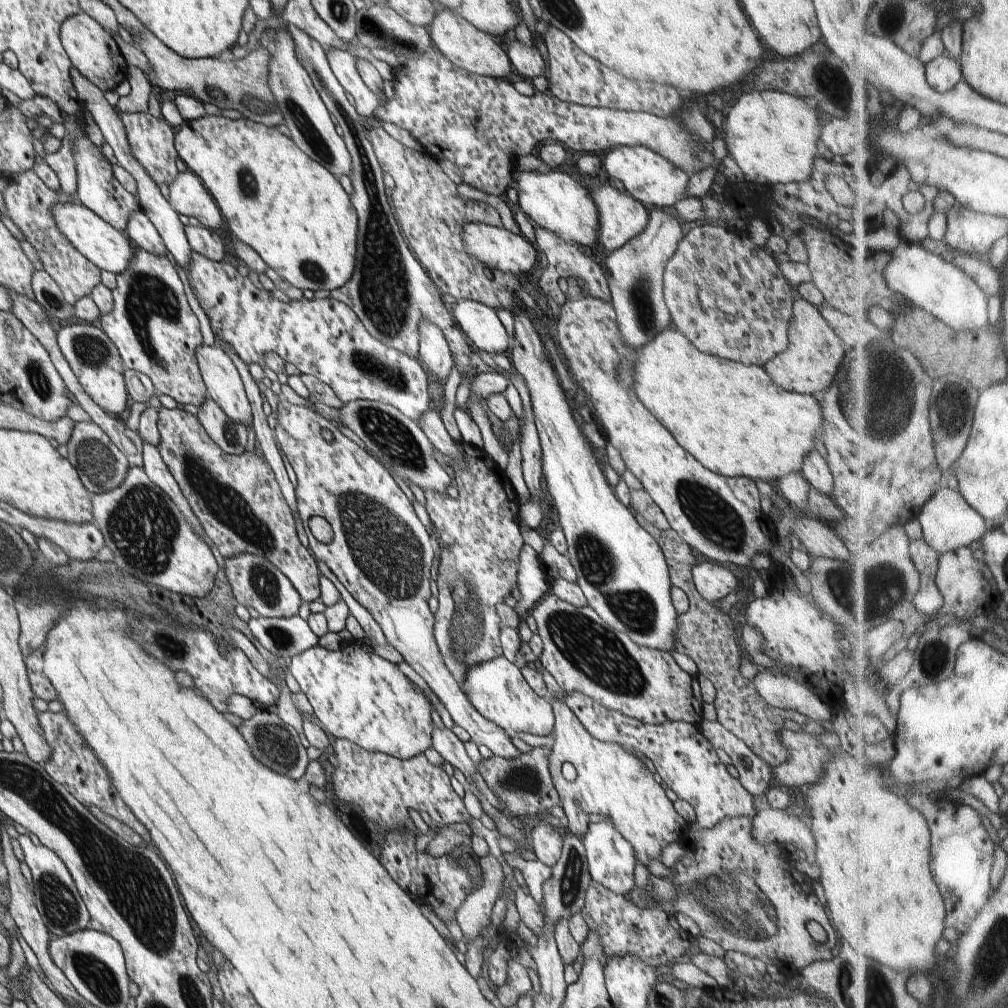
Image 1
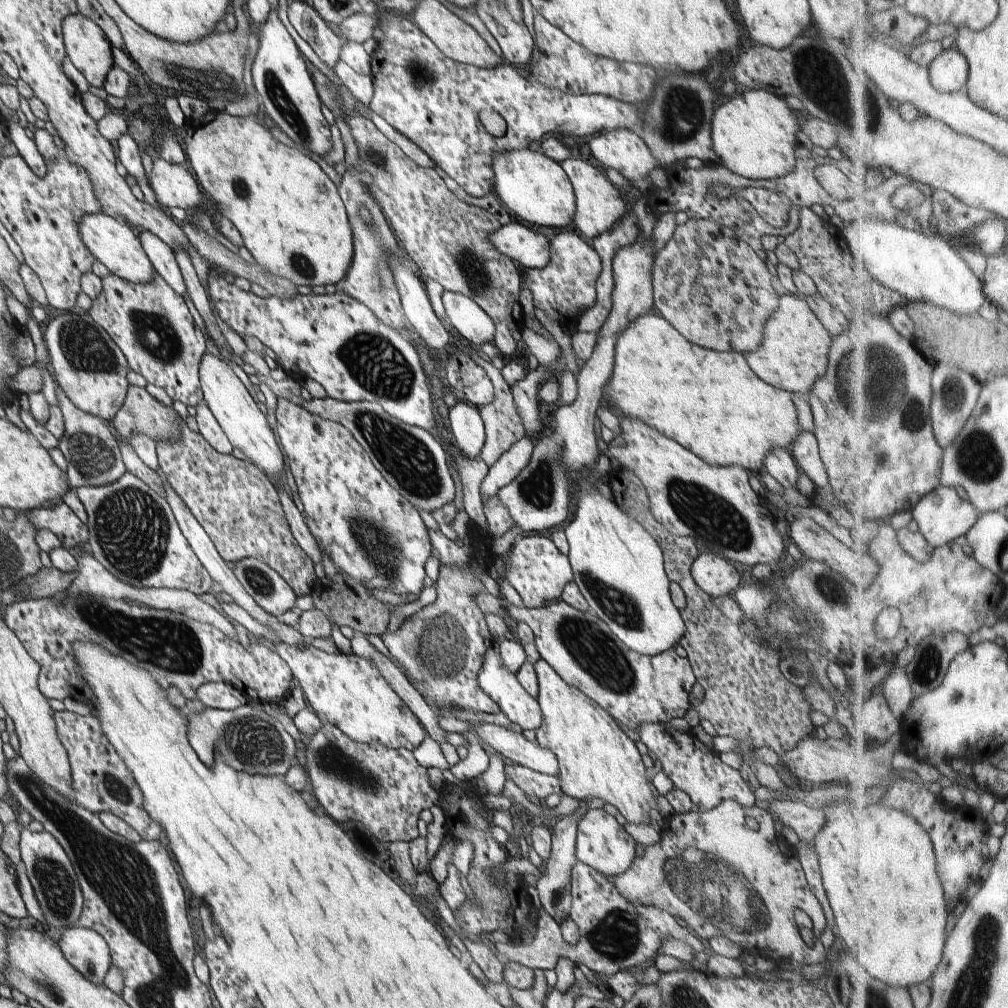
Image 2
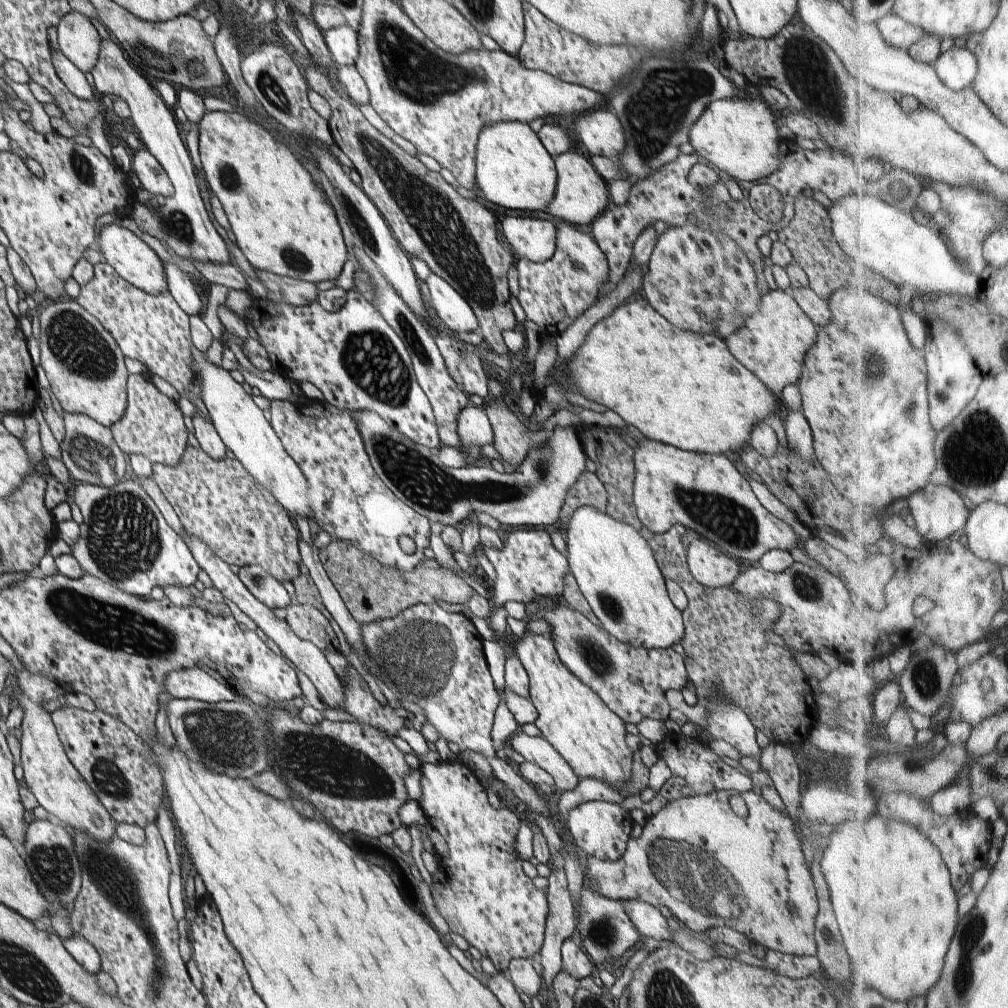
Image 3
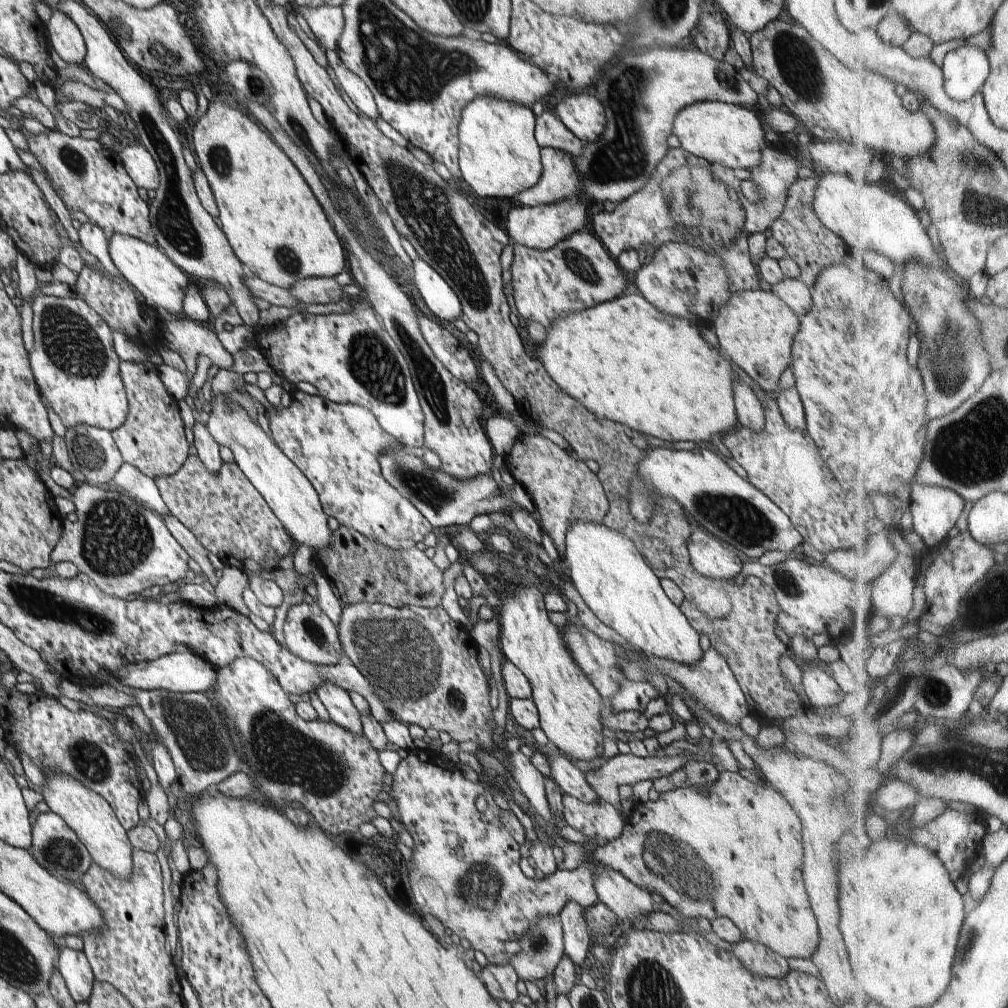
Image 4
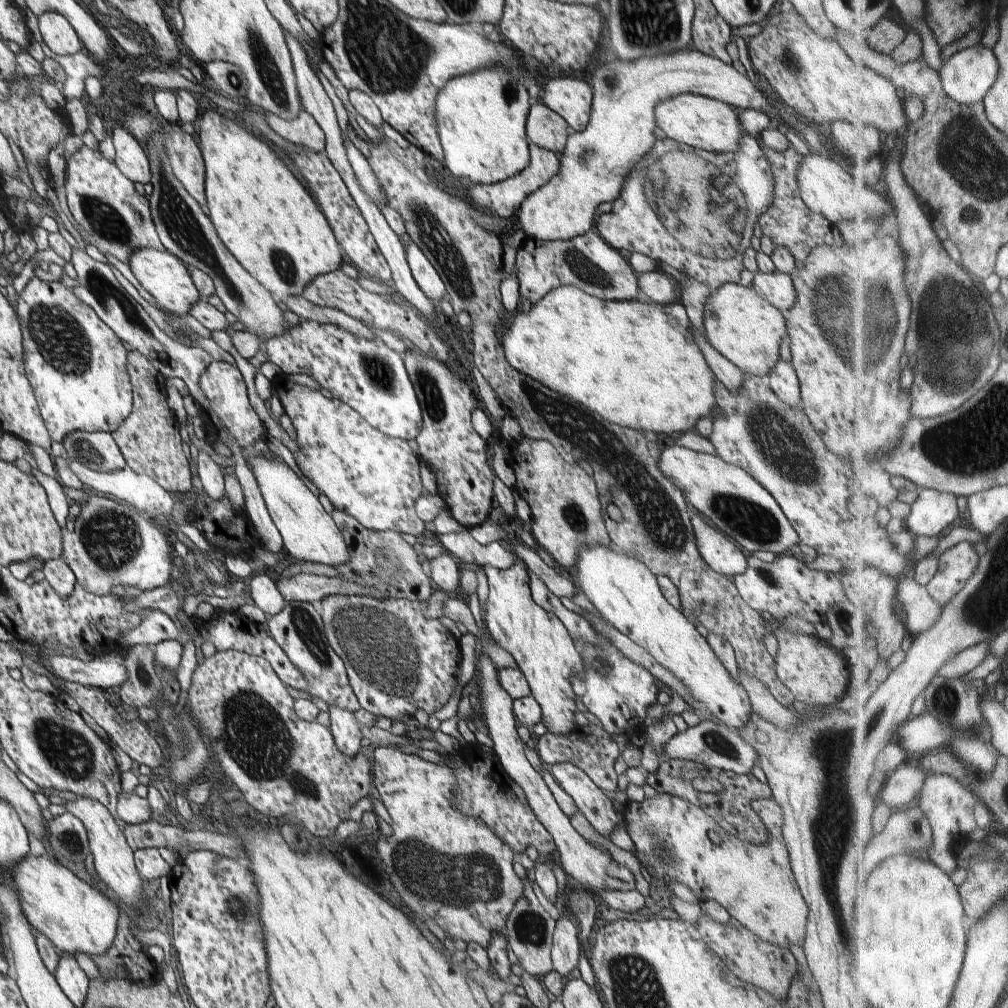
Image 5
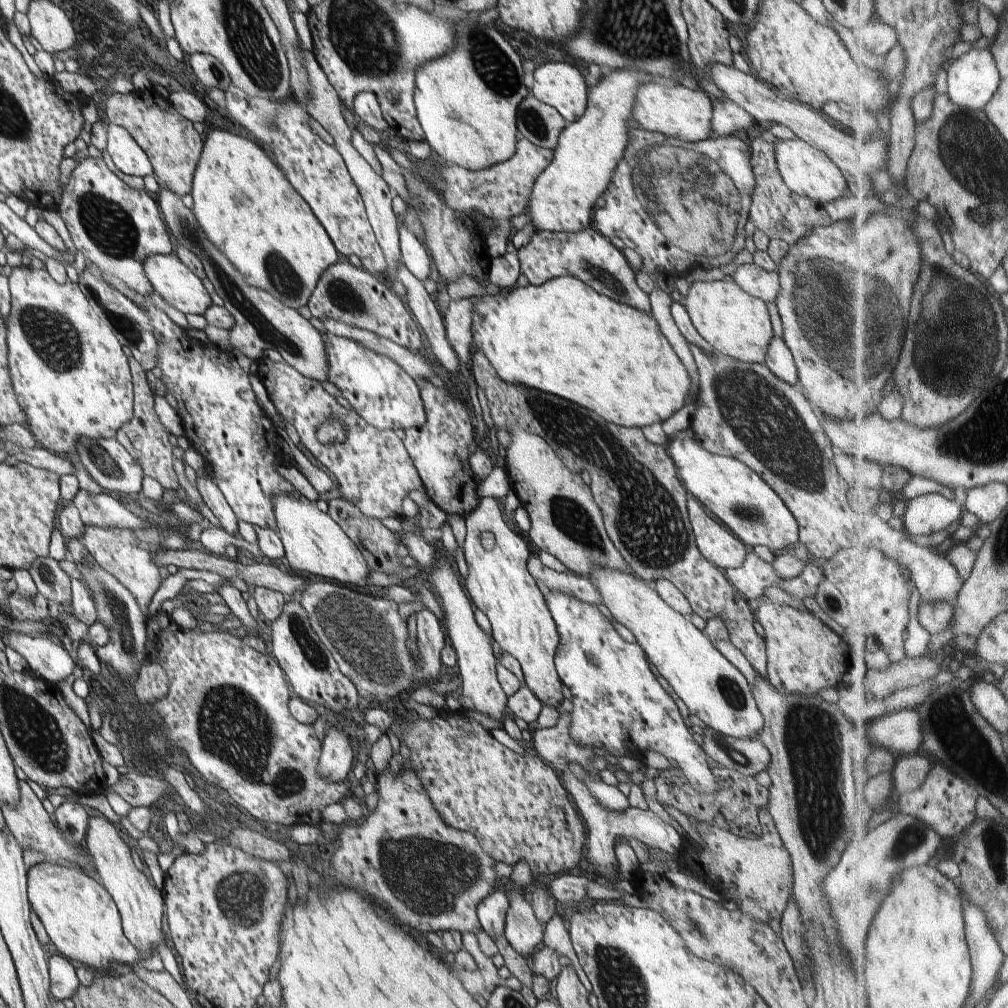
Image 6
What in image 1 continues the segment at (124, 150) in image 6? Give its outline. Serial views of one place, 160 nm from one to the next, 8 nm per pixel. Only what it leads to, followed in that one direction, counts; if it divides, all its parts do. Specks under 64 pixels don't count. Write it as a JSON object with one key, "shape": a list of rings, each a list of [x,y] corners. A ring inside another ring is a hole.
{"shape":[[[178,172],[176,180],[168,184],[168,190],[171,206],[184,219],[193,216],[211,230],[218,230],[224,224],[224,218],[214,198],[194,172]]]}

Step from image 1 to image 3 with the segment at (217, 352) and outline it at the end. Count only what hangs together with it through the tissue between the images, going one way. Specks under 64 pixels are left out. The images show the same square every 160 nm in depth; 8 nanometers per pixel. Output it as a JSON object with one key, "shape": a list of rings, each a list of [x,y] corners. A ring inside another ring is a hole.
{"shape":[[[194,348],[192,351],[201,380],[199,396],[209,412],[209,419],[228,450],[234,453],[258,483],[268,492],[272,492],[290,518],[294,519],[296,514],[307,519],[309,515],[313,516],[309,505],[309,486],[305,476],[284,450],[280,437],[271,427],[271,422],[264,417],[262,406],[255,402],[252,394],[248,394],[242,385],[234,380],[229,370],[210,362],[204,353],[199,348]]]}

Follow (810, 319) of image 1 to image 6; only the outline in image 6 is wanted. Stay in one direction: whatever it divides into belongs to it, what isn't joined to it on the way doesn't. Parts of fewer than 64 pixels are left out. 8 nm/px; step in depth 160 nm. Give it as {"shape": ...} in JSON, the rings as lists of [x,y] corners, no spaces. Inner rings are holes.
{"shape":[[[731,279],[699,281],[690,286],[685,306],[700,336],[709,342],[716,352],[745,363],[765,364],[774,334],[768,307],[763,300],[748,294]]]}

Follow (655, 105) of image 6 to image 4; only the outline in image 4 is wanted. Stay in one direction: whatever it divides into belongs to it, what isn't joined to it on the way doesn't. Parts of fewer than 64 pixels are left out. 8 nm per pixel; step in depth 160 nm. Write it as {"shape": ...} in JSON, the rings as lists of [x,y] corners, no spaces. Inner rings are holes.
{"shape":[[[702,101],[684,107],[673,122],[673,134],[682,144],[682,148],[691,155],[703,158],[706,164],[720,163],[731,169],[755,169],[761,163],[761,151],[765,144],[766,130],[762,126],[762,116],[750,107],[738,106],[722,101]]]}

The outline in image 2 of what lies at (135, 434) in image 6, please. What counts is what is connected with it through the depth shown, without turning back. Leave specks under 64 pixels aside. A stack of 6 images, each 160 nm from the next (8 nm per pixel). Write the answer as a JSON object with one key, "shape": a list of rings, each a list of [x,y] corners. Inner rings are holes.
{"shape":[[[130,385],[123,405],[110,424],[120,438],[129,440],[134,433],[146,433],[157,443],[160,439],[179,440],[182,421],[172,407],[152,398],[145,388]]]}

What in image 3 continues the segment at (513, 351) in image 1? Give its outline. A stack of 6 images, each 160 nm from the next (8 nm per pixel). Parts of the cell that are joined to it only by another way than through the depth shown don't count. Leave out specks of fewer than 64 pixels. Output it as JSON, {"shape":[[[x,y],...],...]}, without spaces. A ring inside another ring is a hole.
{"shape":[[[584,505],[576,509],[565,528],[567,561],[573,577],[594,614],[614,638],[645,649],[667,649],[682,640],[685,624],[681,610],[678,610],[668,596],[665,578],[656,562],[655,552],[649,542],[630,523],[612,518],[607,511]]]}

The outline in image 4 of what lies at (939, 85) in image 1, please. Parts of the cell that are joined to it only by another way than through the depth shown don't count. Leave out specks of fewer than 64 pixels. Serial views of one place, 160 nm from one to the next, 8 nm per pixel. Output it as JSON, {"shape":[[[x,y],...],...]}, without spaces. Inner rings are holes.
{"shape":[[[969,45],[952,51],[943,67],[948,92],[961,101],[974,98],[982,91],[993,71],[987,51]]]}

